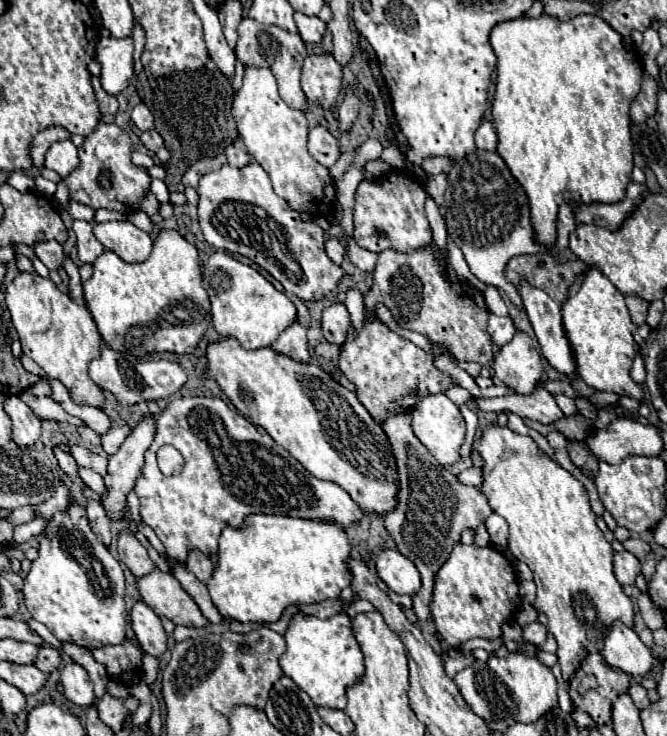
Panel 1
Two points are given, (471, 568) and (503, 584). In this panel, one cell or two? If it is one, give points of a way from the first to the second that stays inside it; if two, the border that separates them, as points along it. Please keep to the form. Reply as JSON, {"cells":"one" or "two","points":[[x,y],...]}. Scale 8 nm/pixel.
{"cells":"one","points":[[486,579]]}

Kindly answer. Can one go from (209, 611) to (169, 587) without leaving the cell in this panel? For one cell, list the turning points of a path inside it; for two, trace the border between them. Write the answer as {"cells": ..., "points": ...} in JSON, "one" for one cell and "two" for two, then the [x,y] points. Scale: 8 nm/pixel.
{"cells":"two","points":[[173,574],[180,582],[180,585],[182,585],[183,590],[194,599],[199,610],[202,611],[202,615],[208,619],[209,623]]}

